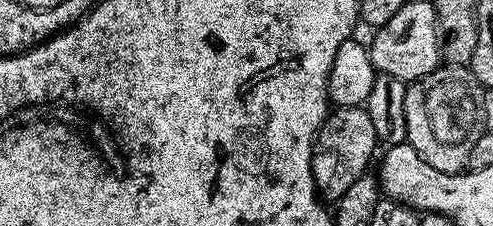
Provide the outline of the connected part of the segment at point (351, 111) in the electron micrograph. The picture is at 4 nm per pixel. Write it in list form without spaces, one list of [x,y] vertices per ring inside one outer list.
[[[335,106],[314,136],[312,173],[319,196],[323,200],[330,201],[344,197],[344,193],[348,193],[348,189],[352,186],[352,181],[367,174],[369,167],[366,166],[369,165],[377,147],[380,147],[380,140],[376,137],[376,128],[372,126],[372,117],[368,117],[365,106]]]

